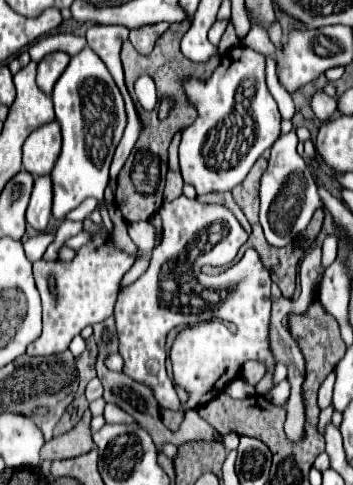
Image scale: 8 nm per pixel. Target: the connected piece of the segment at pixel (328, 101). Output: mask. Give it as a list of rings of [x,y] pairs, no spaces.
[[[317,90],[313,96],[311,96],[311,108],[315,112],[315,116],[321,120],[321,122],[327,122],[333,118],[335,110],[337,110],[337,100],[327,96],[325,92]]]

